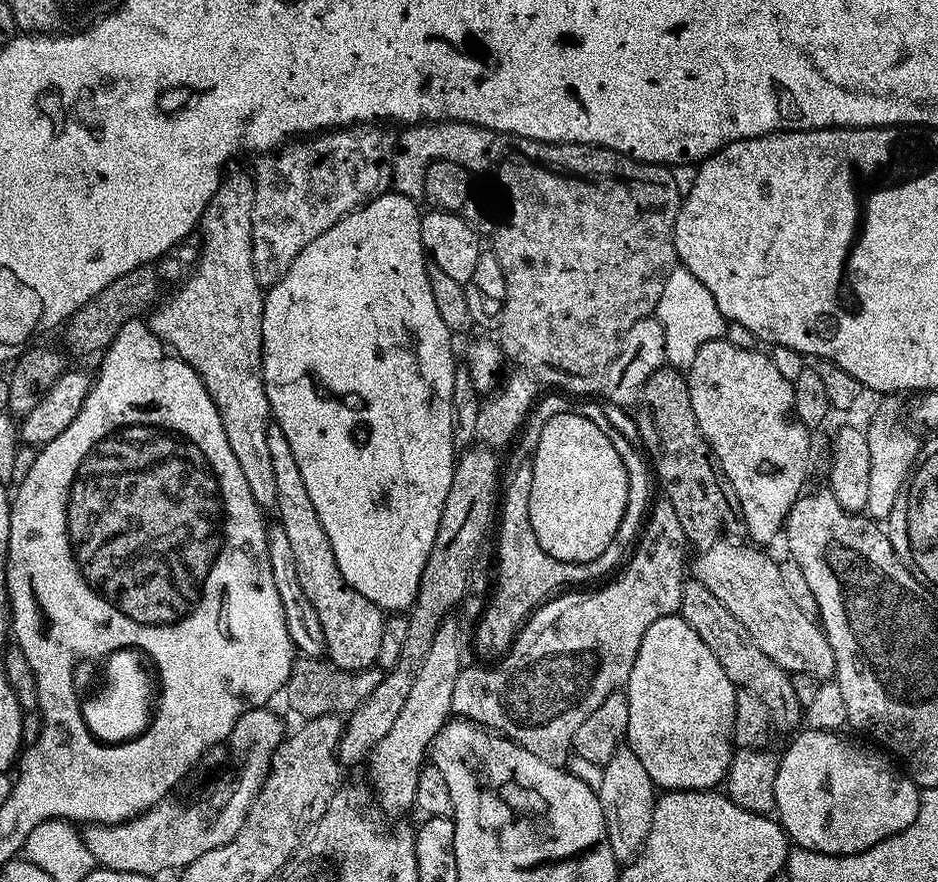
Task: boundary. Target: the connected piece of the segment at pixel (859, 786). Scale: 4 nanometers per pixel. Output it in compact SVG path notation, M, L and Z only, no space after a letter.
M808 728L797 731L791 740L792 745L780 756L778 778L774 782L774 812L780 827L795 847L831 856L858 854L894 834L904 832L906 826L918 818L921 789L895 763L887 764L882 757L863 752L858 745L843 740L836 732Z

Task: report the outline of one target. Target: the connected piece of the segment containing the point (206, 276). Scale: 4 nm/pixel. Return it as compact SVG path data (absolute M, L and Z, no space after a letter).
M229 171L221 180L220 189L210 198L198 225L202 247L194 271L168 301L165 299L151 313L150 327L159 340L202 378L222 418L226 442L230 442L230 450L234 450L234 458L238 458L250 494L254 494L257 509L272 510L278 498L278 482L274 482L274 458L270 458L266 443L270 409L264 389L262 350L265 293L258 278L254 278L252 261L255 189L249 173L247 176L244 172Z

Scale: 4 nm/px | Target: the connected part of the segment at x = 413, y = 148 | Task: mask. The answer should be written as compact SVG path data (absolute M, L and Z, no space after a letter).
M441 120L408 126L403 131L404 133L398 136L392 156L391 187L409 201L419 201L423 197L426 166L430 166L430 162L435 160L458 162L458 166L465 168L469 174L489 171L492 168L490 150L494 134L488 128L457 120Z

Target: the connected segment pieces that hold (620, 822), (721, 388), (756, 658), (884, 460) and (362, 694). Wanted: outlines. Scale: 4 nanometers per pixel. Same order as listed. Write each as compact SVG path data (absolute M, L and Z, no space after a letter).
M627 746L614 750L614 758L603 765L602 786L598 791L602 814L606 818L606 830L610 850L618 862L631 862L640 855L654 818L658 789L653 784L646 766L638 762L638 754Z
M726 338L706 342L706 346L698 350L694 362L686 369L686 379L690 406L694 406L694 418L740 500L742 524L748 527L747 539L753 545L768 546L764 544L770 543L779 532L781 535L788 511L805 491L812 440L808 437L811 436L810 429L796 417L792 382L782 378L767 351L760 351L734 346Z
M694 578L685 579L678 615L684 619L686 626L690 626L690 630L694 630L694 634L698 634L698 638L702 638L702 642L706 642L710 654L718 658L718 666L726 670L726 678L730 678L737 689L755 694L761 702L766 702L772 715L773 729L780 731L781 728L787 734L792 734L801 727L802 709L794 695L794 682L790 673L766 658L762 650L758 650L758 642L746 634L746 626L742 626L742 622L738 622L738 618L734 618L734 614L730 614L722 602L718 602L707 586L702 586L702 582Z
M885 397L866 424L865 432L869 443L870 471L869 495L866 497L865 513L878 522L887 521L894 502L903 491L908 474L912 471L916 456L920 452L921 439L906 428L896 428L900 418L900 404L897 397Z
M300 658L293 663L292 672L286 678L288 704L300 718L347 714L366 702L370 694L374 694L378 682L382 682L385 674L385 669L375 666L365 668L363 672L343 672L320 658Z

